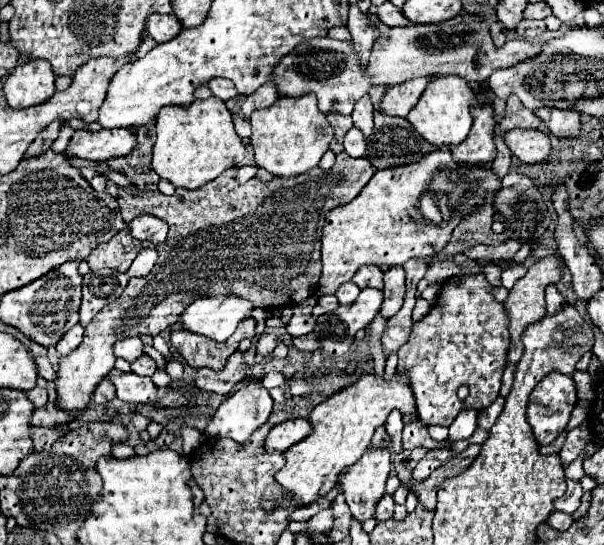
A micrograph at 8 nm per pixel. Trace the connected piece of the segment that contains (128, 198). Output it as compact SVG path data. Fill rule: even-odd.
M345 152L337 154L337 160L331 170L313 168L311 172L305 172L295 178L273 178L269 182L259 182L251 178L245 184L237 184L233 178L233 170L225 170L215 180L207 182L203 188L187 190L177 188L173 196L165 196L159 190L141 190L137 186L131 186L131 190L119 188L117 204L123 220L129 224L135 216L141 212L149 212L169 224L169 238L165 242L165 248L159 244L155 246L159 258L153 266L153 270L143 278L131 278L123 294L105 306L85 328L83 342L75 352L69 356L63 356L59 360L57 370L57 396L59 396L59 408L69 412L73 418L77 418L89 404L89 396L93 394L95 386L115 364L113 344L127 336L143 336L151 334L157 336L171 324L175 324L175 318L183 308L187 308L193 300L201 296L215 296L215 294L233 294L239 298L249 300L253 306L263 308L281 308L281 306L295 306L303 300L307 300L313 290L317 288L319 276L321 276L321 228L325 222L325 214L341 206L349 200L353 200L361 188L371 180L375 174L375 168L367 158L351 158Z

